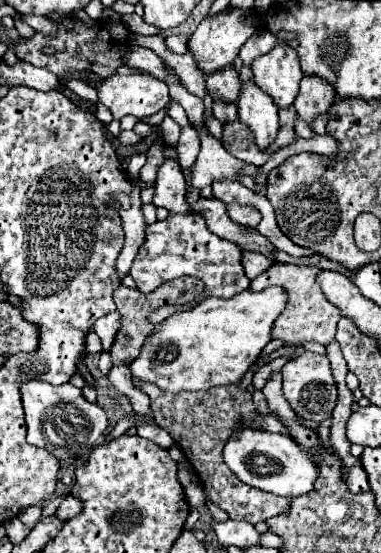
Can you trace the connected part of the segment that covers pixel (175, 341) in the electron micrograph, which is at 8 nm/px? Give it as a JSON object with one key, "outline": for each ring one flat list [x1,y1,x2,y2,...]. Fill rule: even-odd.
{"outline":[[268,287,260,293,242,291,230,299,208,297,194,309,174,313,156,327,144,341,140,355,130,363,132,377,142,383,154,383,170,393,238,383,268,345,272,323,284,307,286,293,280,287]]}

